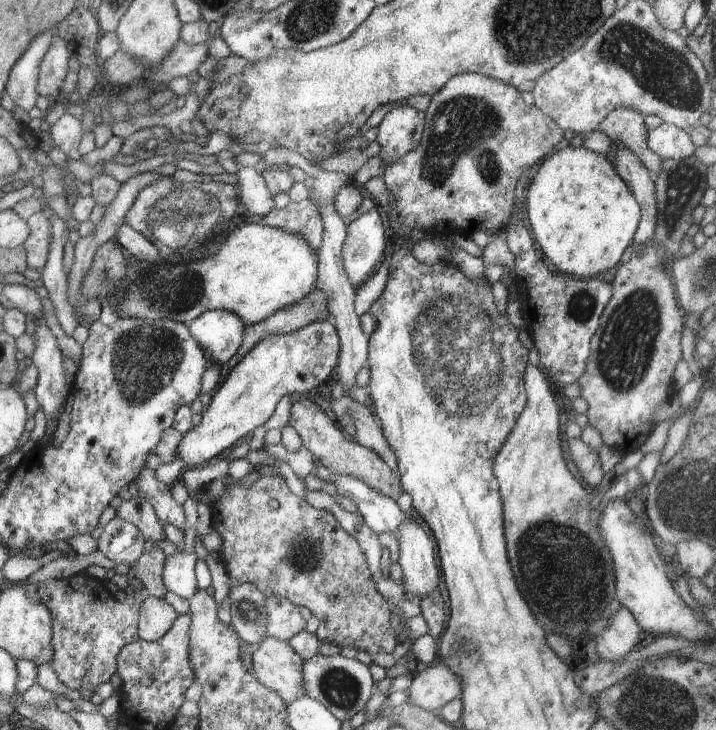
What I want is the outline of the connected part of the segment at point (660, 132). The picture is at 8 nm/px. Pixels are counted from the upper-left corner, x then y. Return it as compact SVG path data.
M662 123L646 134L648 148L660 158L684 160L694 156L697 146L690 138L689 130L678 128L670 123Z

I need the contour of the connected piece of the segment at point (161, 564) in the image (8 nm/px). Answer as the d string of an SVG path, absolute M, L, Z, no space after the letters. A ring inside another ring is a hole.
M154 546L150 552L142 553L142 556L133 564L138 578L142 582L142 586L154 598L164 598L167 593L166 583L163 581L163 570L166 568L167 557L162 549Z

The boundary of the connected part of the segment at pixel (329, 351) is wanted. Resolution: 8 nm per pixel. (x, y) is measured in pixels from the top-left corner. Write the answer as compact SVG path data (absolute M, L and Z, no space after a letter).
M314 321L296 332L268 336L268 338L257 342L256 346L253 346L250 352L241 358L240 362L226 376L226 380L218 386L210 405L205 412L202 412L200 424L182 436L182 440L178 444L177 458L182 459L185 465L199 467L202 462L210 460L213 456L218 456L226 448L233 447L242 436L246 437L249 432L262 426L274 414L276 405L286 394L310 392L312 388L329 380L328 378L335 371L338 354L340 354L339 331L336 330L332 321Z

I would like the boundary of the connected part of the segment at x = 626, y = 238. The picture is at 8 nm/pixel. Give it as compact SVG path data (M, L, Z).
M568 145L533 169L526 185L524 213L541 253L552 266L564 274L591 278L622 260L638 232L642 207L604 154Z

